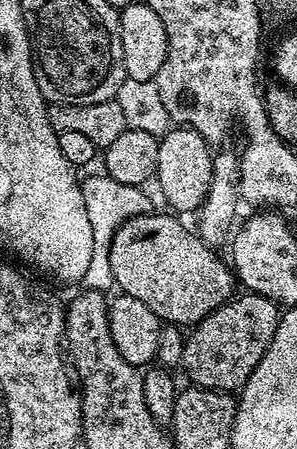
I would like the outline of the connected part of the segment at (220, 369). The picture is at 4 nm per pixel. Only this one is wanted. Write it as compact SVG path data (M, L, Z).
M253 293L236 295L207 318L194 325L184 339L182 369L187 369L188 380L194 387L215 389L219 392L238 391L263 358L274 338L280 320L278 305Z

